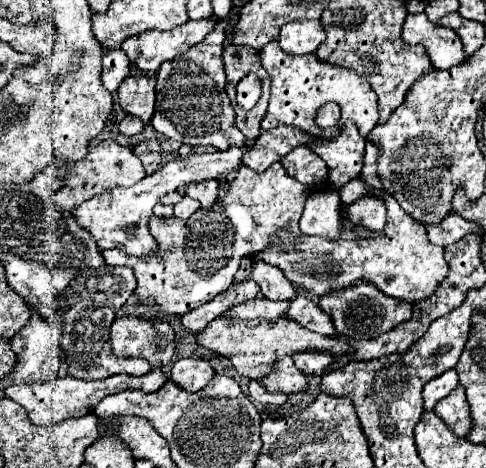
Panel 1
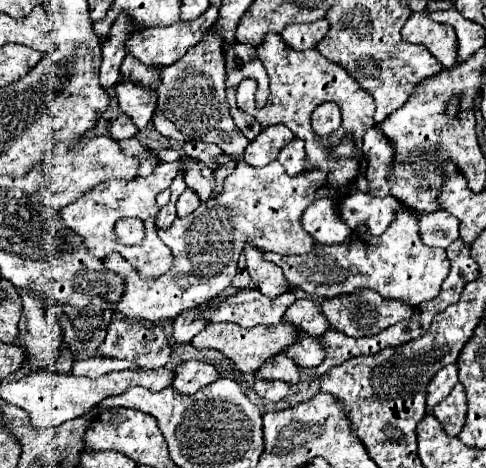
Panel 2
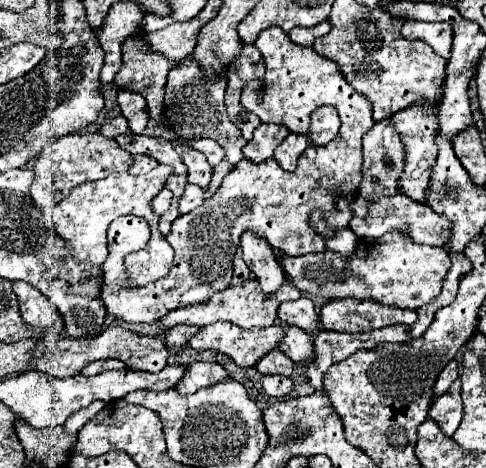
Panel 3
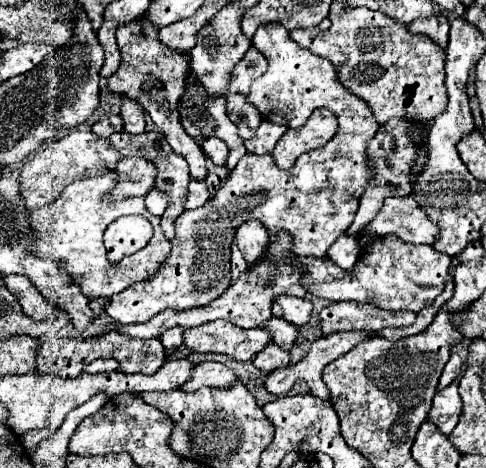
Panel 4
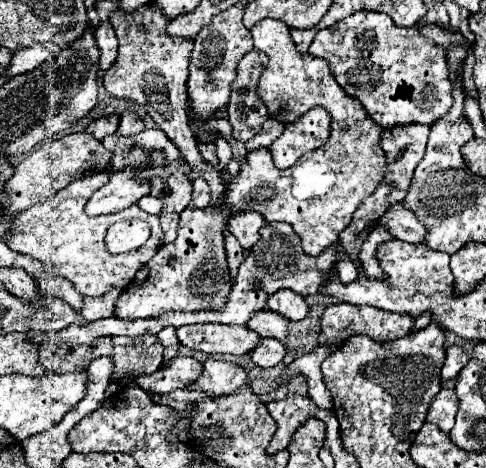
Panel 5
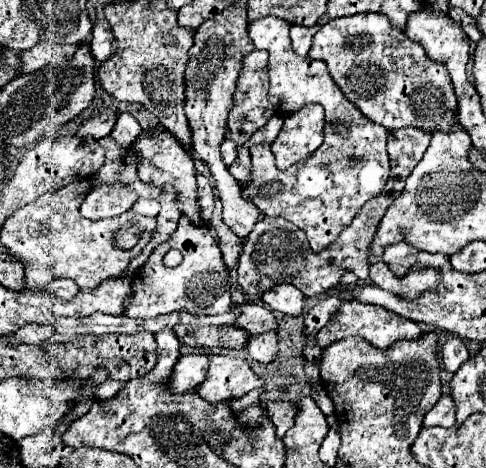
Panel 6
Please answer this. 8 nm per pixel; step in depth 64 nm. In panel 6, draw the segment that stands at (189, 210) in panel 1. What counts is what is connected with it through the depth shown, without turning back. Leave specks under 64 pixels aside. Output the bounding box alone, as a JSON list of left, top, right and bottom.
[196,176,214,212]

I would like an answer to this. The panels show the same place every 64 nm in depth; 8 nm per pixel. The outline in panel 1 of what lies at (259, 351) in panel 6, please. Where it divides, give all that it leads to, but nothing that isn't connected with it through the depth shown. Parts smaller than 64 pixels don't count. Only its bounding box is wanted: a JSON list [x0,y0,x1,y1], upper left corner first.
[260,356,308,394]

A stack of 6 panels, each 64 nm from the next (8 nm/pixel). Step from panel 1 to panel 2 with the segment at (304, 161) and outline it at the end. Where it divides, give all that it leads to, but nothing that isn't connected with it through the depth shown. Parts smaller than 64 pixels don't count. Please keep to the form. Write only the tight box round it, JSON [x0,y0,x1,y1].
[278,140,310,176]

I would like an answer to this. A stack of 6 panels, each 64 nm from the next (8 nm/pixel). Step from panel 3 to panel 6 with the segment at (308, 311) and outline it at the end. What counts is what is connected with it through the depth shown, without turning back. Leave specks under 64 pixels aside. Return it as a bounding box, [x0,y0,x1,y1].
[262,284,304,316]

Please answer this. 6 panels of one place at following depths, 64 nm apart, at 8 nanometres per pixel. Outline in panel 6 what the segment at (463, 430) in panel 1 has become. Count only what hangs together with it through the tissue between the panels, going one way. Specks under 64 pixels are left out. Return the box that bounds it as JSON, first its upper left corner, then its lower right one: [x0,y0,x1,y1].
[424,394,454,428]

